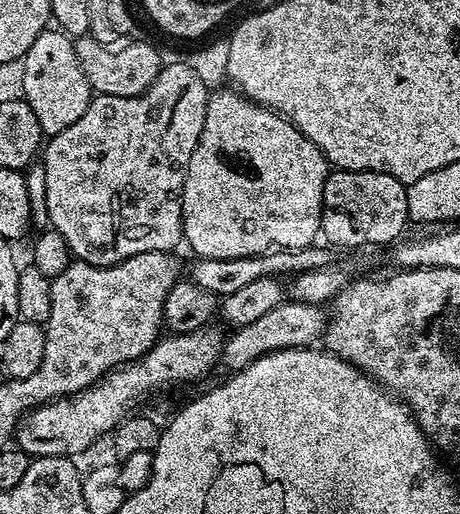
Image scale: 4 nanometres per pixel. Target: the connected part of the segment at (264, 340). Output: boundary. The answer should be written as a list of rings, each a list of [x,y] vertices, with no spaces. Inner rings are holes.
[[[284,301],[271,311],[259,317],[257,321],[243,327],[238,327],[226,338],[221,352],[221,361],[231,371],[248,367],[261,356],[270,352],[284,351],[286,348],[302,347],[314,344],[314,340],[324,334],[327,324],[327,315],[318,304],[303,303],[299,301]]]

